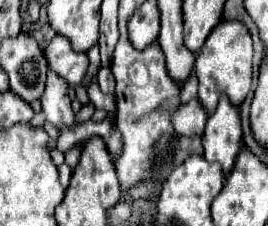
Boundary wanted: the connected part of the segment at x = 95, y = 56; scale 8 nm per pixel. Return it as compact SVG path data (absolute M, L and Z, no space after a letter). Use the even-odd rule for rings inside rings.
M93 45L93 47L87 51L87 55L89 55L91 71L89 71L89 75L87 75L87 81L83 81L83 85L87 85L87 83L91 81L91 77L95 75L95 71L97 71L97 67L99 67L99 47L97 47L97 45Z

